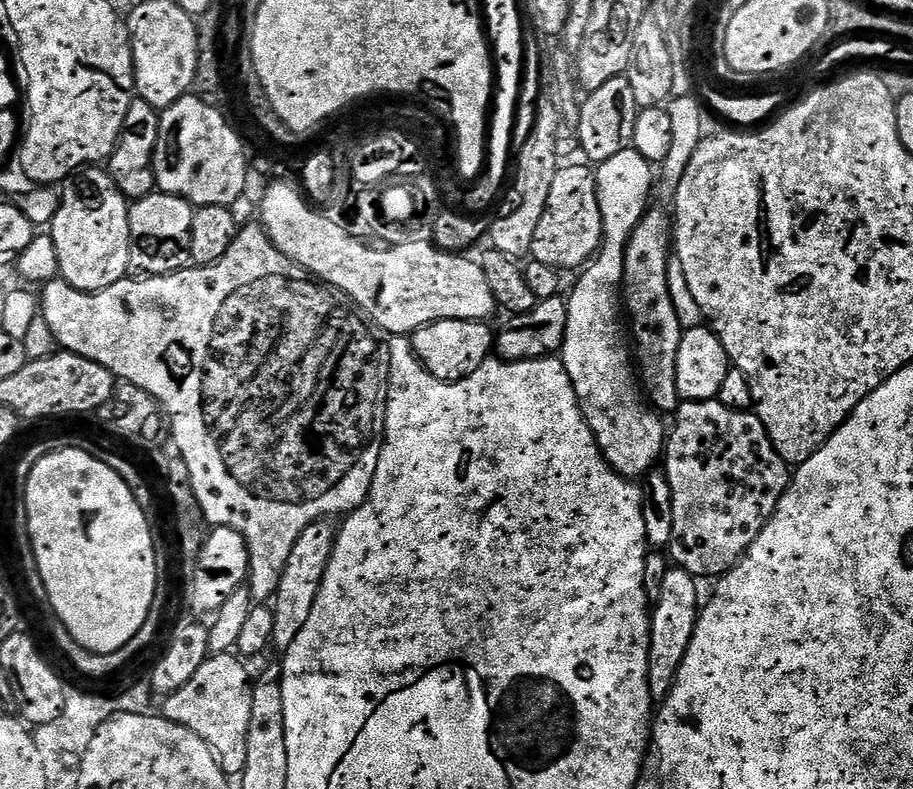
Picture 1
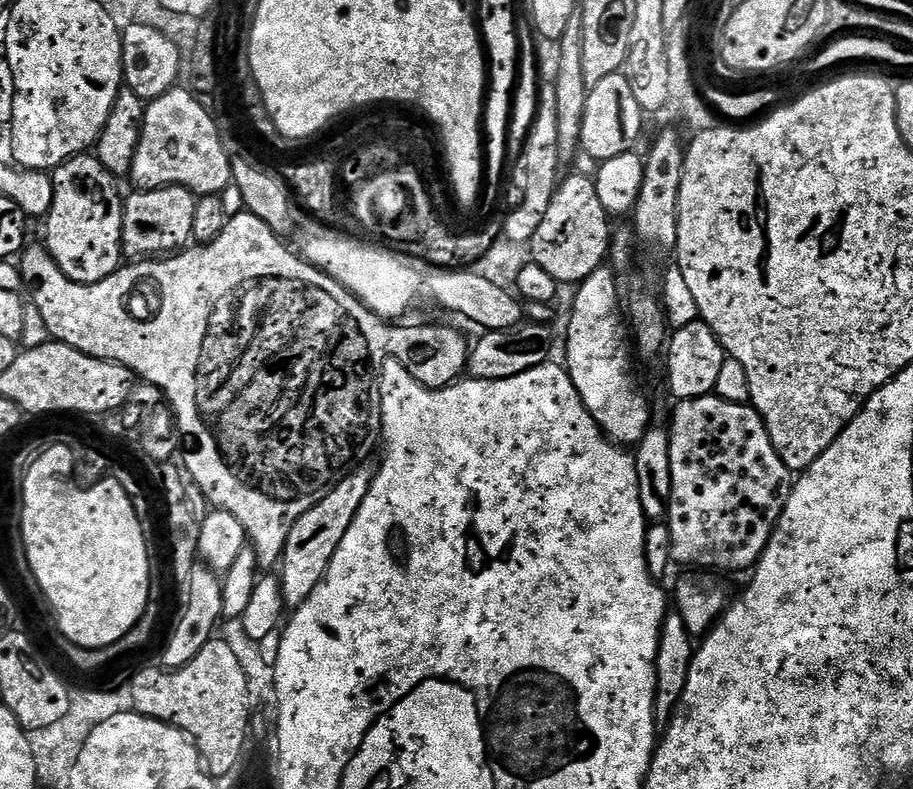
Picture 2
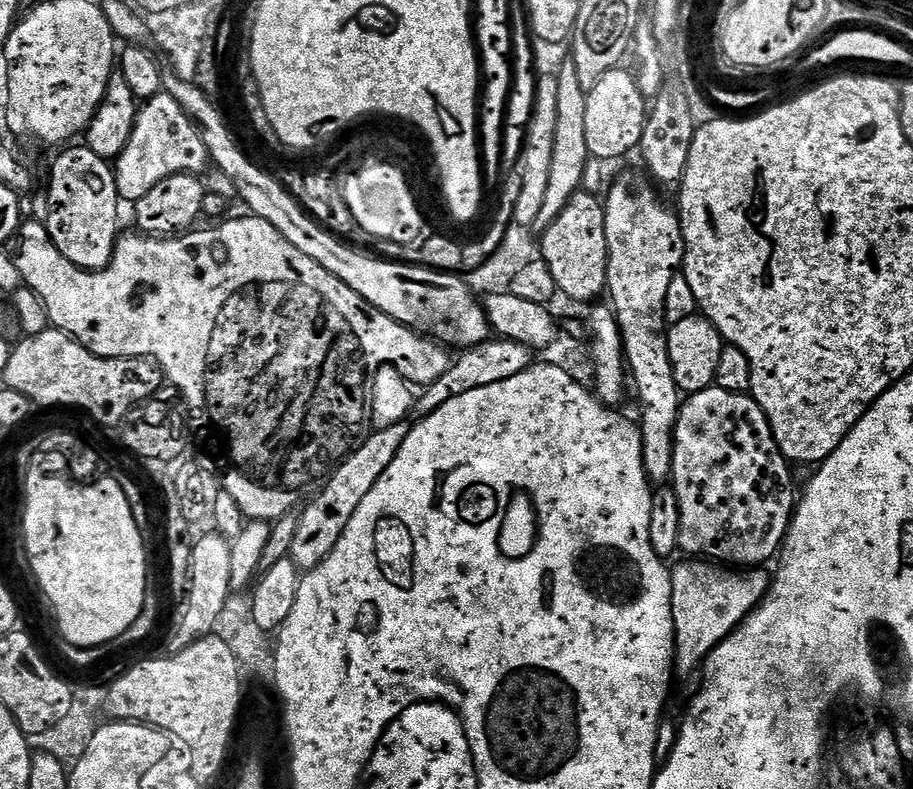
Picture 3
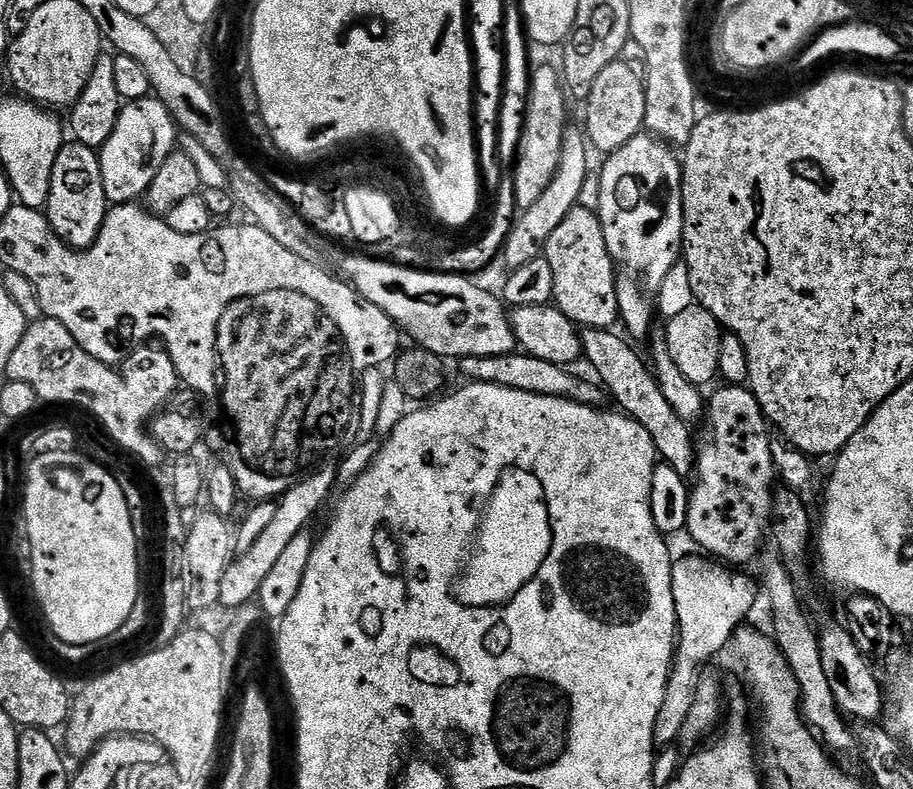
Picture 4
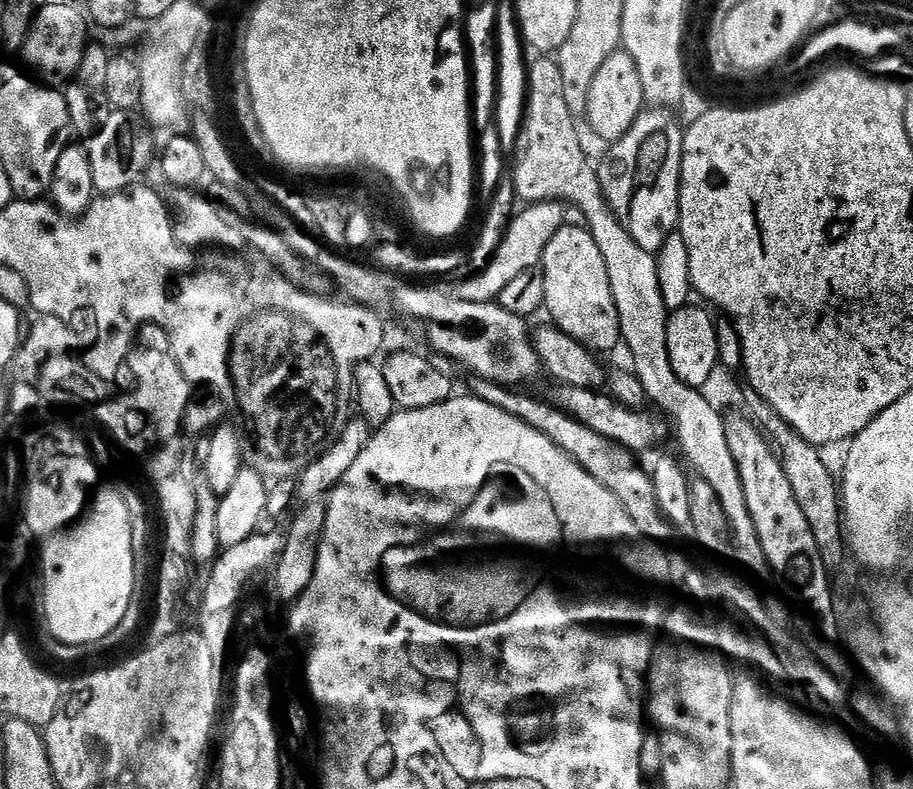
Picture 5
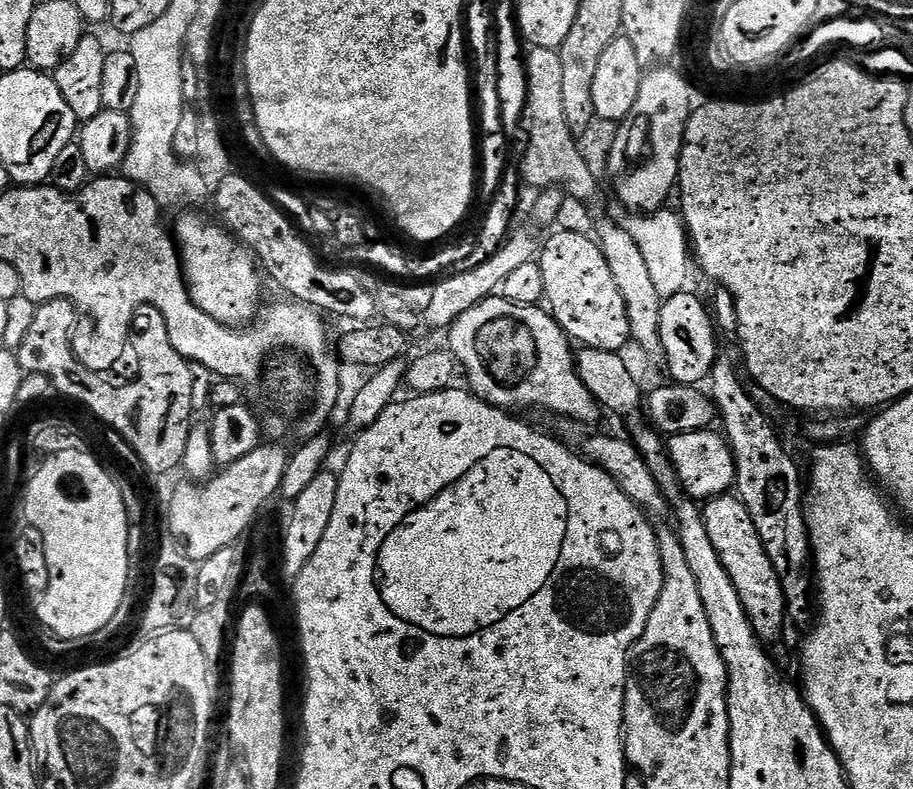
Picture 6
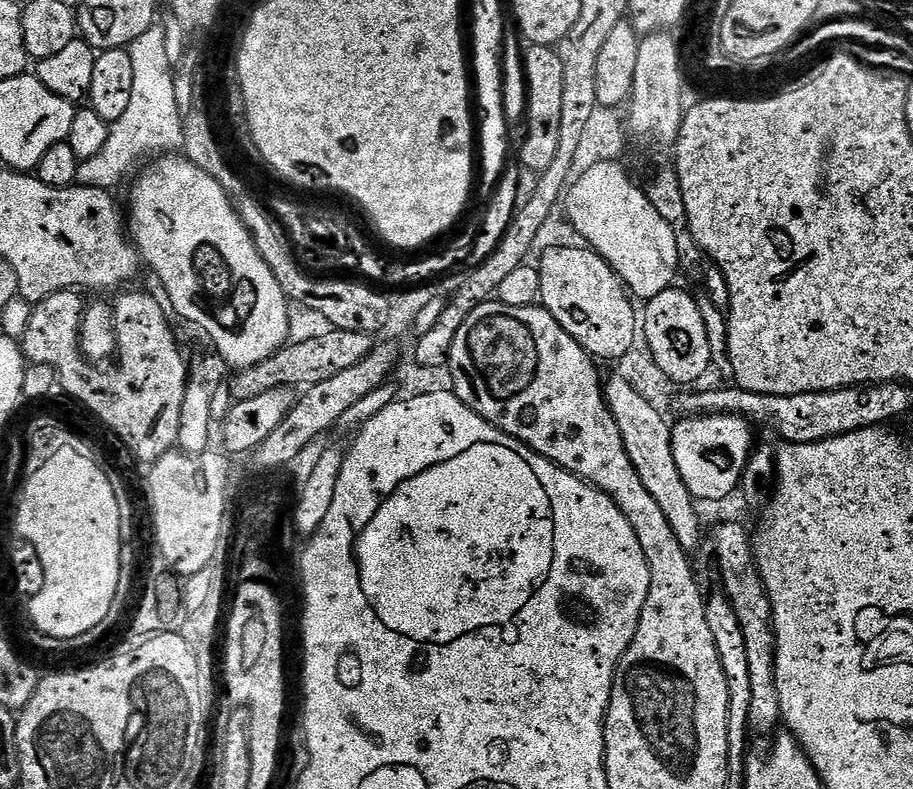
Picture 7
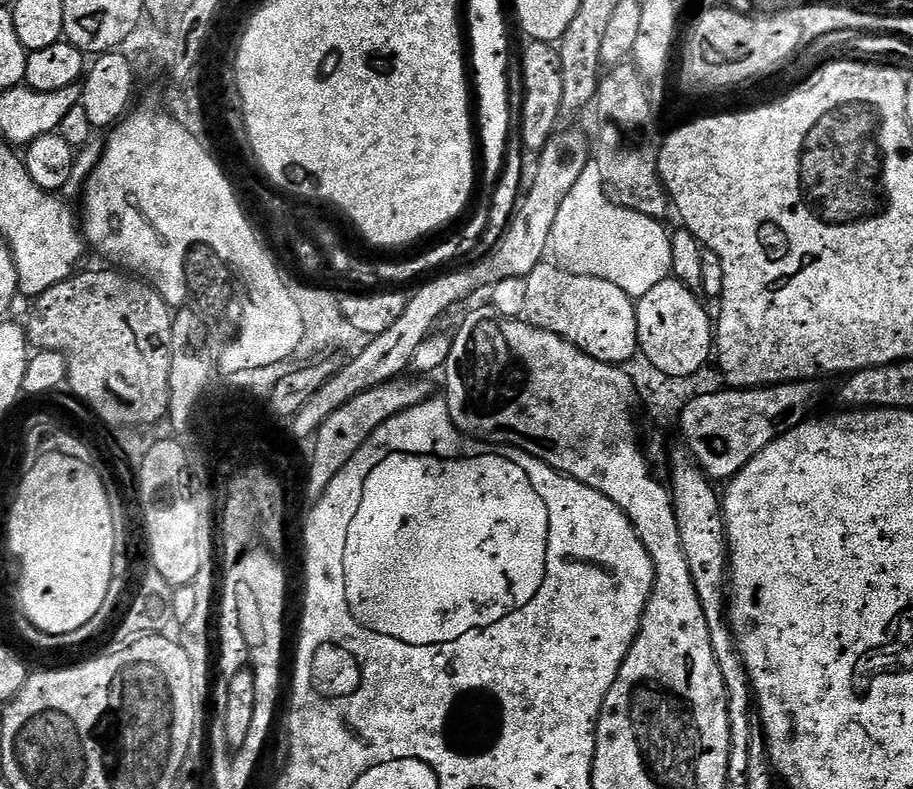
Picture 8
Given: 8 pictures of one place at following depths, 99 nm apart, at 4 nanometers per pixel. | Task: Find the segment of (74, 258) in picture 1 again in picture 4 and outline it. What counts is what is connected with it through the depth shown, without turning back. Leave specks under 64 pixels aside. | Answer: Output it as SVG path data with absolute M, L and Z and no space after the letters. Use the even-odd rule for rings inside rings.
M75 142L65 143L54 162L46 205L46 215L57 238L69 248L83 250L92 247L92 243L98 238L102 222L108 217L109 207L106 190L102 186L97 149Z

